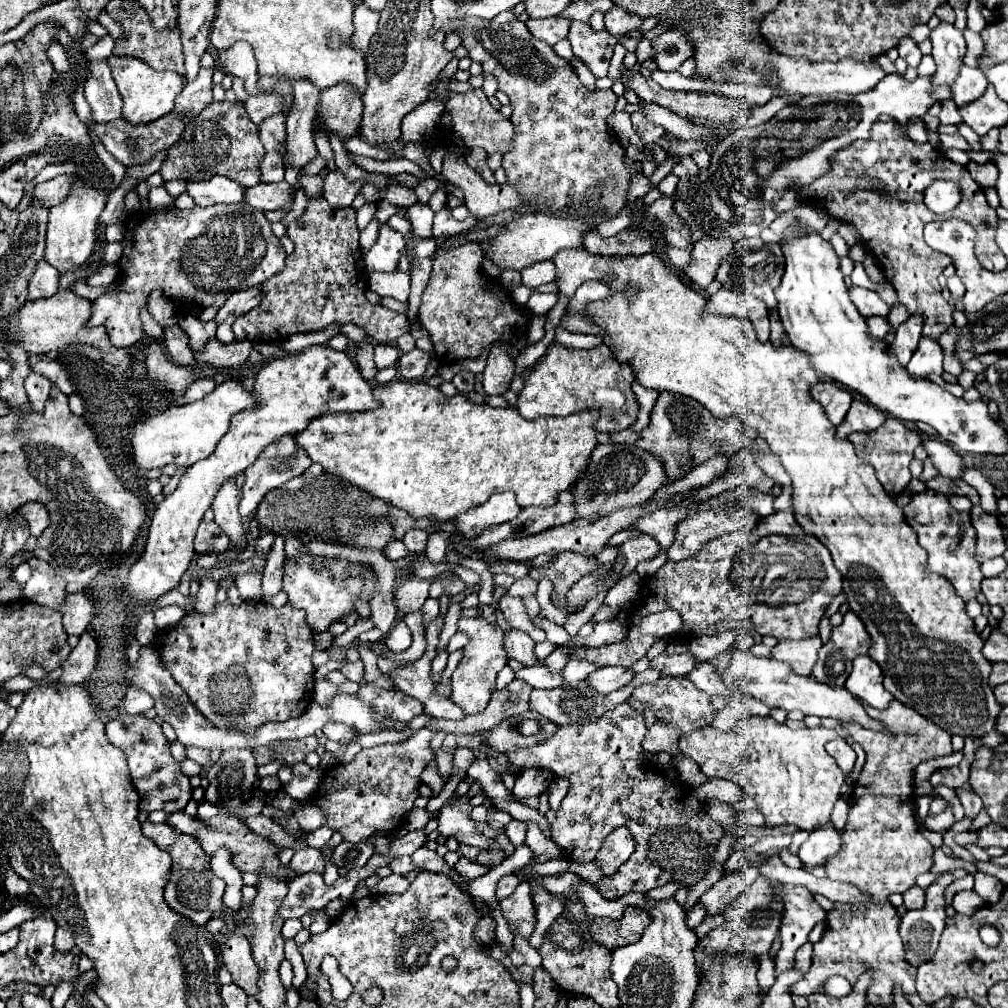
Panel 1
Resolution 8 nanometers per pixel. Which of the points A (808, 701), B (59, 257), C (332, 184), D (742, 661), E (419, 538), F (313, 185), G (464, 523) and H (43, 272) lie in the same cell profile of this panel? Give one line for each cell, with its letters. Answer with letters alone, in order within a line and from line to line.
A D
B
C
E
F
G
H

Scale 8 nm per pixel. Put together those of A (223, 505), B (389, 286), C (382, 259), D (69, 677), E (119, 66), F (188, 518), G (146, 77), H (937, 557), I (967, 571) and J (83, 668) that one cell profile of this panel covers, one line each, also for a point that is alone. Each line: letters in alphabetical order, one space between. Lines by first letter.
A
B
C
D J
E G
F
H I

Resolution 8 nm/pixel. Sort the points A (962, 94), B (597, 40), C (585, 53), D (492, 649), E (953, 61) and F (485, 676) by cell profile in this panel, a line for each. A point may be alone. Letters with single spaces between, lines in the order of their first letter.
A
B C
D F
E

